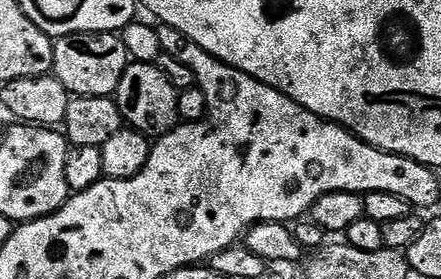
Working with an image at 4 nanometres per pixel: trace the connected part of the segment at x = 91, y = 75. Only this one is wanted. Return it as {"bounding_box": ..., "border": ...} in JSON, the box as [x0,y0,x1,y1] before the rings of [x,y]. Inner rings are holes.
{"bounding_box":[52,32,131,96],"border":[[[84,32],[62,36],[53,45],[52,75],[73,96],[113,96],[131,61],[120,35],[111,32]]]}

